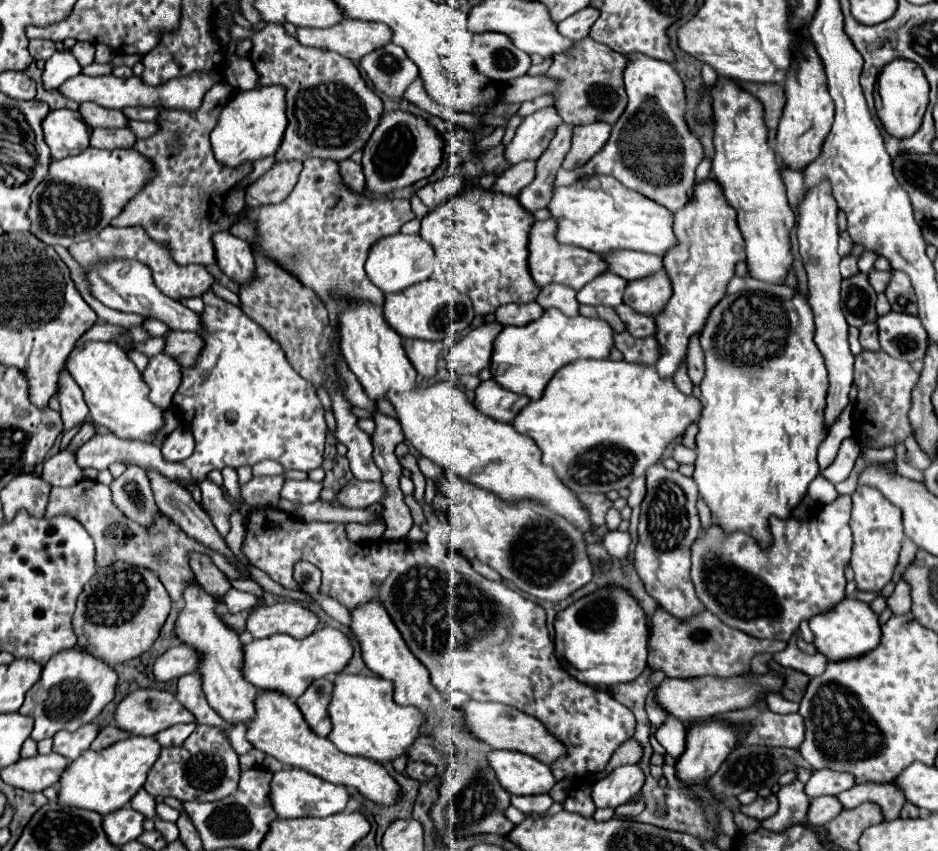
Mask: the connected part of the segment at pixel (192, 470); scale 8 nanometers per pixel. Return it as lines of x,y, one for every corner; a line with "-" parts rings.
212,292
202,294
206,302
206,310
202,312
204,328
198,332
206,340
206,348
200,354
200,360
194,368
182,370
182,384
178,392
174,394
174,402
178,404
182,418
190,422
190,428
196,438
194,454
182,462
168,462
164,460
161,448
156,444
142,444
142,442
130,442
122,438
114,438
112,434
98,434
86,444
78,446
78,464
80,468
94,468
104,470
112,462
130,462
138,464
142,468
156,468
160,474
168,476
170,480
178,482
180,486
188,486
190,482
200,484
206,474
214,468
222,470
224,466
240,468
240,466
254,466
262,460
276,460
284,466
284,470
302,470
310,472
322,466
324,462
324,442
326,442
326,420
324,420
324,408
318,400
312,384
298,376
288,360
282,348
278,348
278,342
254,320
250,320
240,306
230,304

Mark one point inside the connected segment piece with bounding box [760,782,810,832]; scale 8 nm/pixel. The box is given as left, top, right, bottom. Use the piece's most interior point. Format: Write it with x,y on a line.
794,803

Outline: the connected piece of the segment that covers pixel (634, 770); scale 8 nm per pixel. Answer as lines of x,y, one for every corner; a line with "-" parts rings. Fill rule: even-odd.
640,764
618,766
608,776
604,776
602,780
598,780
592,786
592,800
600,808
604,808
604,806
616,808
624,802
630,802
634,798
634,794
642,788
644,780
646,780
646,776
644,776

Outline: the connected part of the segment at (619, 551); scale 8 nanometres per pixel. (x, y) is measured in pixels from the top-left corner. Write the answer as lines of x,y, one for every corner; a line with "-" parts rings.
614,530
610,534
604,536
604,546
606,550
620,560
620,566
622,570
626,568
626,562
628,562
628,554
630,554
630,544
632,544
632,538
628,532
620,532
620,530

